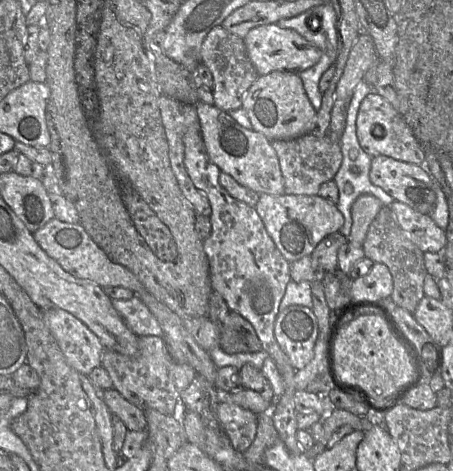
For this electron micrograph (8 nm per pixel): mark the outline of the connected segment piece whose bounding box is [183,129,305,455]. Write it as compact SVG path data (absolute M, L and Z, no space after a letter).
M188 129L184 134L183 143L185 168L195 187L208 198L212 209L210 215L212 225L211 234L203 241L203 248L209 262L212 289L223 297L230 311L237 312L252 324L262 344L262 349L266 351L275 362L284 383L284 393L281 397L275 399L274 404L272 404L270 412L271 418L278 432L279 439L284 443L287 450L294 455L300 455L305 452L302 452L296 437L298 431L296 424L297 412L294 403L294 396L297 391L294 381L296 370L291 365L288 356L279 346L274 334L275 321L280 312L279 306L285 294L286 287L291 280L290 263L278 250L265 229L255 207L251 207L242 201L233 198L220 185L219 175L221 170L210 160L200 131L196 129Z

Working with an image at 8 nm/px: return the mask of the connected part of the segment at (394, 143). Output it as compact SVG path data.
M375 90L363 100L357 118L357 138L371 157L387 156L395 160L425 166L424 148L399 112Z

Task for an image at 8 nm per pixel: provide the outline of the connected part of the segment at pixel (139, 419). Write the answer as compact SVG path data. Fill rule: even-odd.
M114 388L100 392L112 415L117 416L128 430L147 430L148 422L144 410L128 402Z

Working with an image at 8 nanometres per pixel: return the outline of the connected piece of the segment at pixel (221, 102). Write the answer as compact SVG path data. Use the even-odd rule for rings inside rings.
M222 25L214 27L202 43L200 63L206 65L213 75L214 105L225 112L242 108L244 95L259 77L248 57L244 38L232 34Z

